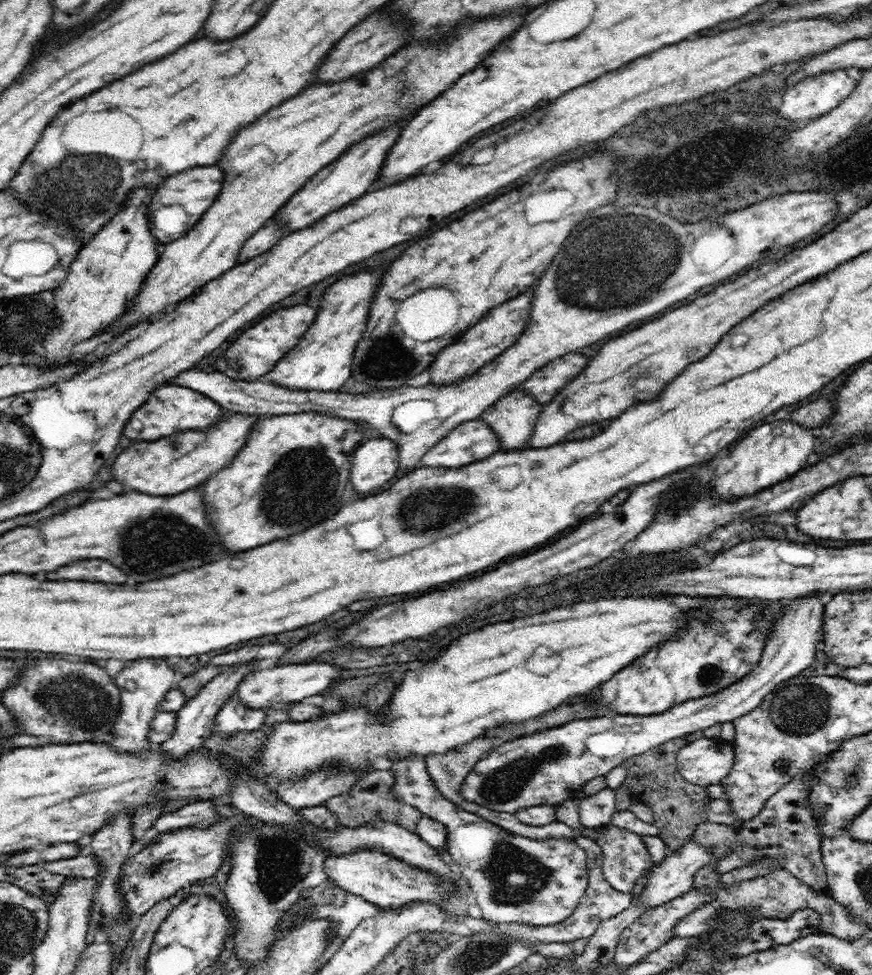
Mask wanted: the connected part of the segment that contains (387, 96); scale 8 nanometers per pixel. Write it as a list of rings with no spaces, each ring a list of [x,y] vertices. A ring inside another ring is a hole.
[[[516,10],[502,18],[482,18],[468,22],[468,26],[462,26],[456,36],[450,36],[446,44],[438,46],[412,42],[408,48],[402,48],[394,56],[386,58],[386,62],[382,62],[382,66],[378,66],[376,70],[368,70],[366,74],[358,74],[338,84],[308,86],[296,98],[282,102],[280,106],[252,122],[246,130],[240,130],[234,142],[230,142],[230,146],[222,152],[222,158],[218,160],[218,166],[224,172],[224,184],[220,190],[222,194],[218,194],[216,202],[210,206],[210,210],[206,210],[206,214],[190,232],[174,242],[165,243],[163,254],[144,278],[138,294],[134,296],[134,302],[130,304],[130,310],[120,314],[104,332],[118,332],[120,326],[129,326],[130,329],[142,320],[150,320],[150,316],[164,312],[168,304],[179,303],[207,282],[230,270],[237,263],[238,254],[248,238],[267,224],[284,206],[286,200],[290,200],[318,170],[336,161],[359,140],[394,123],[404,122],[405,116],[412,111],[416,114],[422,106],[425,107],[438,94],[442,94],[442,90],[450,88],[450,84],[454,84],[462,74],[474,70],[474,66],[482,62],[482,58],[490,54],[490,50],[494,50],[498,42],[502,42],[516,28],[520,28],[526,14],[528,10]]]

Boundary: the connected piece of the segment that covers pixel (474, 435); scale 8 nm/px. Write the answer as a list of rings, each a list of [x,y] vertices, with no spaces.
[[[482,417],[461,422],[442,442],[430,448],[421,458],[419,466],[466,466],[476,460],[484,460],[500,450],[500,443],[494,431],[482,420]]]

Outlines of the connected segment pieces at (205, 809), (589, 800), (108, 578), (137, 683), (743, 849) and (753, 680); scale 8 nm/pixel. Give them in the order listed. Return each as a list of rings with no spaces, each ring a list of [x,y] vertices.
[[[210,800],[192,802],[192,804],[186,804],[184,808],[176,810],[176,812],[161,814],[160,818],[154,822],[151,830],[163,833],[194,826],[194,824],[200,824],[204,828],[208,827],[210,822],[219,816],[222,816],[220,810],[216,810],[216,806]]]
[[[607,787],[579,800],[579,819],[585,828],[610,825],[611,818],[616,812],[615,792],[616,790]]]
[[[82,560],[48,572],[48,580],[90,580],[90,582],[126,582],[126,574],[106,560]]]
[[[142,658],[142,660],[136,660],[130,668],[124,668],[118,678],[115,680],[120,689],[120,700],[122,700],[120,718],[112,730],[112,746],[118,750],[118,752],[134,752],[134,754],[140,754],[142,750],[148,750],[150,748],[150,742],[146,740],[148,738],[148,728],[150,728],[150,722],[156,714],[156,706],[164,700],[164,696],[168,694],[168,690],[172,688],[172,682],[174,682],[174,668],[168,666],[164,662],[164,658]]]
[[[795,777],[778,793],[768,798],[760,814],[746,820],[738,826],[737,837],[731,851],[718,859],[715,872],[726,872],[748,865],[758,856],[772,857],[780,861],[781,867],[792,873],[797,879],[810,886],[818,894],[827,889],[827,876],[822,861],[822,835],[818,829],[818,819],[812,817],[812,805],[808,803],[811,792],[811,778]]]
[[[806,596],[806,598],[796,598],[792,604],[784,606],[779,610],[777,621],[771,630],[770,636],[766,641],[764,652],[760,662],[742,681],[736,682],[716,694],[709,694],[702,698],[695,698],[682,702],[683,704],[672,706],[661,714],[652,714],[650,717],[624,715],[614,716],[614,718],[590,718],[578,722],[570,722],[566,725],[538,732],[526,738],[518,738],[506,742],[504,746],[499,746],[488,752],[482,757],[474,768],[468,773],[461,787],[462,797],[475,802],[480,806],[496,811],[514,814],[520,808],[528,806],[540,806],[549,804],[557,806],[564,802],[567,794],[578,792],[586,782],[590,782],[597,776],[605,776],[612,768],[623,764],[625,760],[638,754],[644,754],[654,746],[664,744],[674,738],[685,737],[692,732],[704,730],[714,724],[723,724],[724,722],[733,722],[735,719],[745,716],[752,710],[755,710],[762,702],[762,699],[776,686],[783,681],[789,680],[800,672],[811,666],[816,659],[816,646],[822,640],[822,628],[824,628],[824,604],[822,596]]]

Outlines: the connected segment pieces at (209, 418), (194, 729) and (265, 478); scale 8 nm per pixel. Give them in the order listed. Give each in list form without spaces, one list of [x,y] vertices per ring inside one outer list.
[[[160,386],[158,390],[154,390],[154,396],[150,396],[150,402],[146,402],[146,406],[140,406],[132,414],[124,434],[136,440],[158,440],[180,430],[208,430],[220,420],[220,416],[222,408],[204,394],[182,386]]]
[[[244,664],[242,668],[236,668],[236,670],[228,670],[228,672],[222,672],[222,674],[218,674],[216,678],[212,678],[194,698],[190,698],[188,702],[186,702],[186,706],[178,712],[178,722],[176,722],[176,732],[172,734],[172,738],[168,740],[168,742],[162,742],[160,746],[162,746],[162,750],[164,752],[168,752],[168,754],[172,754],[172,756],[176,756],[176,758],[184,758],[186,754],[190,754],[190,752],[194,752],[194,750],[206,750],[204,748],[204,742],[206,742],[206,738],[210,736],[210,732],[212,732],[212,728],[214,728],[214,716],[218,714],[218,710],[228,702],[228,698],[236,692],[236,686],[238,686],[238,682],[246,676],[246,674],[250,674],[250,672],[254,672],[256,670],[256,666],[254,664]]]
[[[306,411],[258,418],[232,464],[210,478],[210,482],[216,482],[212,484],[214,488],[204,486],[204,502],[210,522],[218,530],[226,550],[250,550],[278,538],[288,538],[294,530],[302,532],[332,518],[342,506],[342,492],[350,478],[352,454],[363,441],[362,430],[356,421],[334,415]]]

